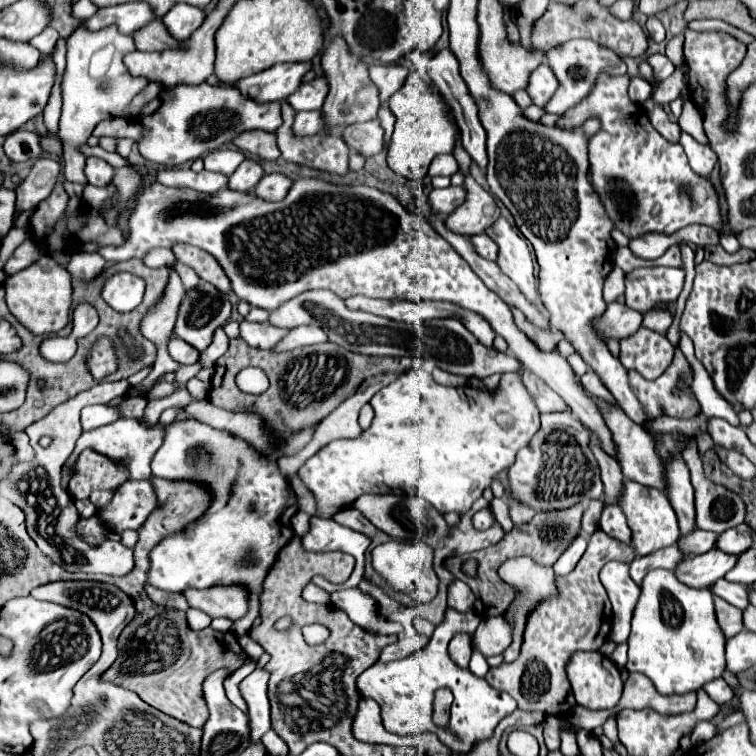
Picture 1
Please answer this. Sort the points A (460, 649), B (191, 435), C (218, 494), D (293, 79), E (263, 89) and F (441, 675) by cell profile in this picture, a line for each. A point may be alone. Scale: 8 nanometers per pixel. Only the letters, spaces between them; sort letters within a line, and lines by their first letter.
A
B C
D E
F

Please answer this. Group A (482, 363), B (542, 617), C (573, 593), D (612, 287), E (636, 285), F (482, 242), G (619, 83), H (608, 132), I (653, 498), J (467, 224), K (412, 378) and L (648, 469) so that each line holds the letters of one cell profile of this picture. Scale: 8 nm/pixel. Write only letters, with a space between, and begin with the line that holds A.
A
B C
D
E
F
G H
I
J
K
L

